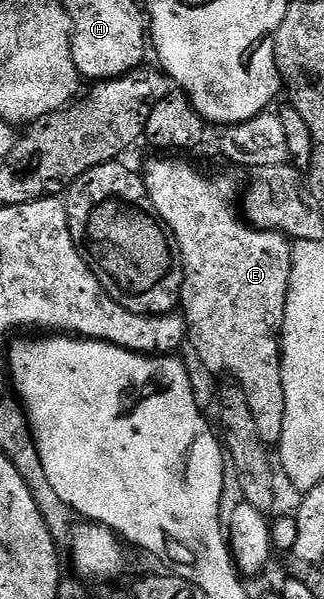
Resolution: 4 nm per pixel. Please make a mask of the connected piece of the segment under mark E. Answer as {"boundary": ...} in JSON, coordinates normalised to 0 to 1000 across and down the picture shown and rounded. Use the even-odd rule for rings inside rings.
{"boundary":[[[466,264],[435,290],[472,334],[472,347],[485,347],[497,367],[509,367],[534,387],[565,429],[559,523],[577,541],[583,578],[590,571],[633,616],[704,624],[701,631],[753,651],[806,735],[821,741],[855,741],[880,708],[867,566],[898,466],[901,399],[858,384],[793,384],[744,367],[722,314],[688,297],[623,290],[565,264]]]}

